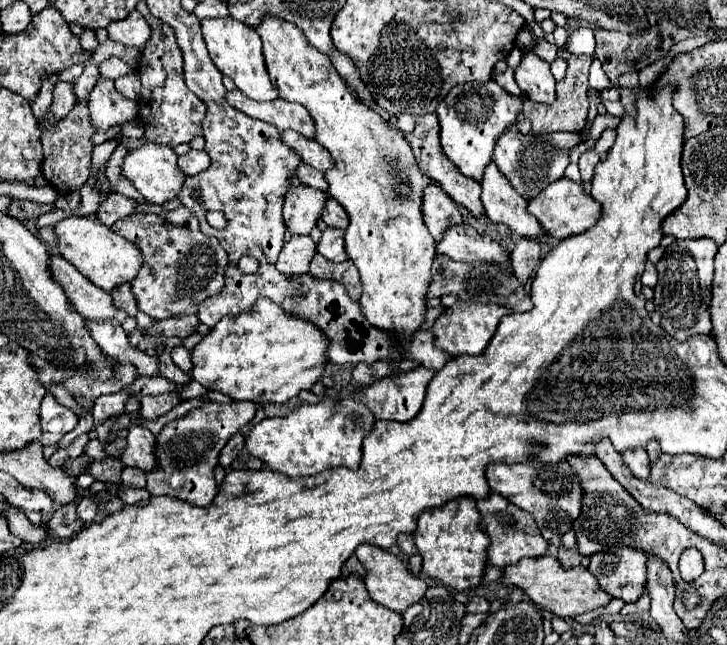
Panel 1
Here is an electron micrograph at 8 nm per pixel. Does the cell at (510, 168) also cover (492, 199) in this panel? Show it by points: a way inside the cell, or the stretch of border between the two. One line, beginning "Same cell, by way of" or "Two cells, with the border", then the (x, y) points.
Two cells, with the border (493, 161), (494, 165), (497, 165), (499, 172), (501, 172), (502, 177), (505, 177), (506, 181), (510, 182), (514, 191), (518, 194)

